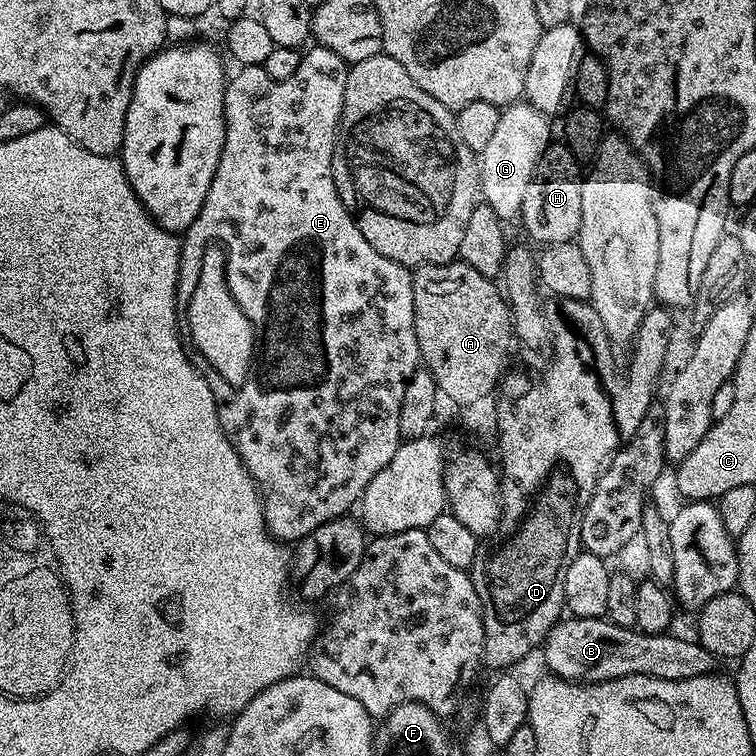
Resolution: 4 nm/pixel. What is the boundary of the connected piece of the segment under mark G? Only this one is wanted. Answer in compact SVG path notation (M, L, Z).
M517 102L507 105L498 118L498 126L490 142L478 154L479 195L483 203L494 210L501 222L515 221L522 210L522 197L530 184L532 171L540 155L553 143L549 117L539 112L532 104Z

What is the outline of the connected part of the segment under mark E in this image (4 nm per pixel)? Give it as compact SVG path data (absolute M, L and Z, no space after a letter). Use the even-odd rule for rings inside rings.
M312 46L308 53L303 53L298 70L290 74L290 78L275 80L270 78L270 74L266 74L263 66L244 66L233 80L231 77L227 81L224 90L226 138L218 170L210 182L210 190L206 194L206 202L198 221L198 228L212 232L211 239L223 248L227 256L225 278L229 289L255 332L254 363L245 378L244 396L240 396L240 404L248 404L248 408L244 408L248 416L240 420L240 416L236 416L236 408L232 408L232 412L228 412L228 420L222 421L220 425L228 433L244 469L256 483L256 491L260 493L264 506L264 525L268 527L268 535L281 542L298 542L306 534L318 530L318 526L345 515L349 511L348 507L351 504L353 507L359 501L370 478L374 478L374 474L378 474L378 470L382 470L382 466L386 466L386 462L394 458L402 443L402 398L406 394L410 378L422 364L414 330L412 272L405 265L378 254L378 250L374 250L374 246L370 246L370 242L362 238L362 230L356 225L353 213L348 213L348 208L336 189L336 176L332 173L331 164L332 159L335 161L338 156L338 133L340 116L344 112L348 70L349 65L338 54L334 54L334 50Z

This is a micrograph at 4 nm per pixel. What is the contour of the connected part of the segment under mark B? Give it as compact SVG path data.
M580 617L564 618L554 625L542 645L542 653L547 668L560 679L572 683L600 683L626 676L654 676L667 680L684 680L686 678L709 675L715 671L718 660L710 651L693 639L686 640L672 636L671 633L649 633L637 629L624 628L604 618L582 619Z

